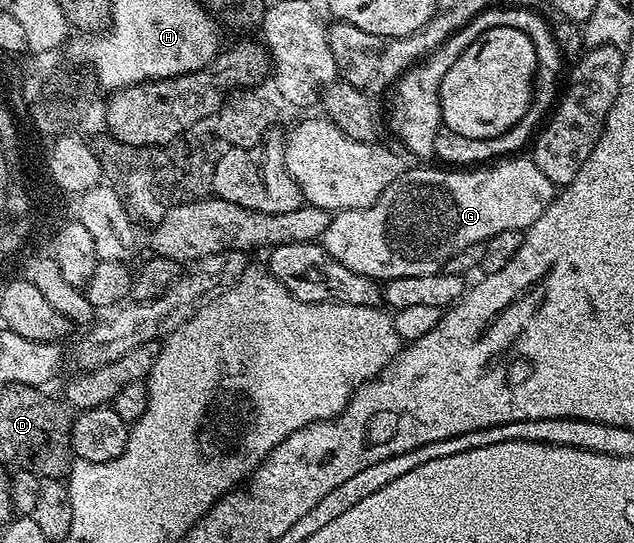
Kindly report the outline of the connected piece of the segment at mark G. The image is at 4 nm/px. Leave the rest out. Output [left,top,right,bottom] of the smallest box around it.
[319,158,555,282]

